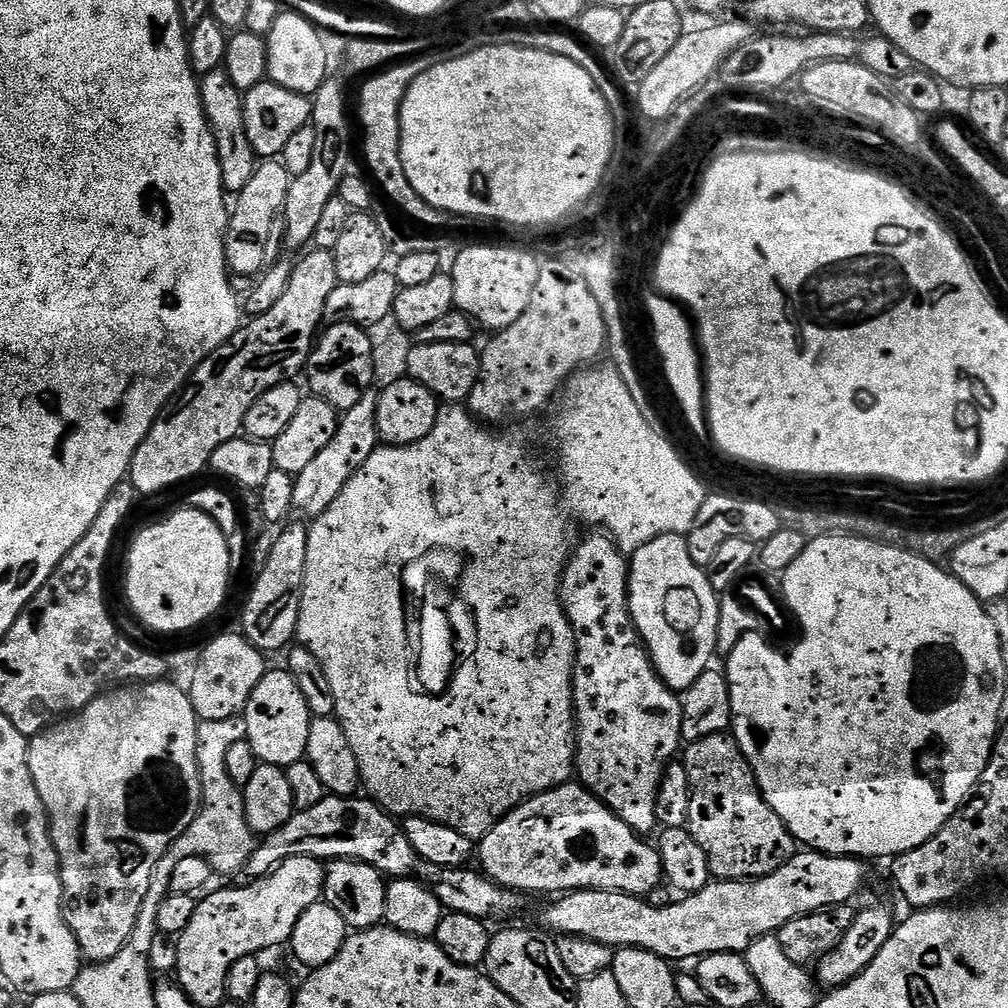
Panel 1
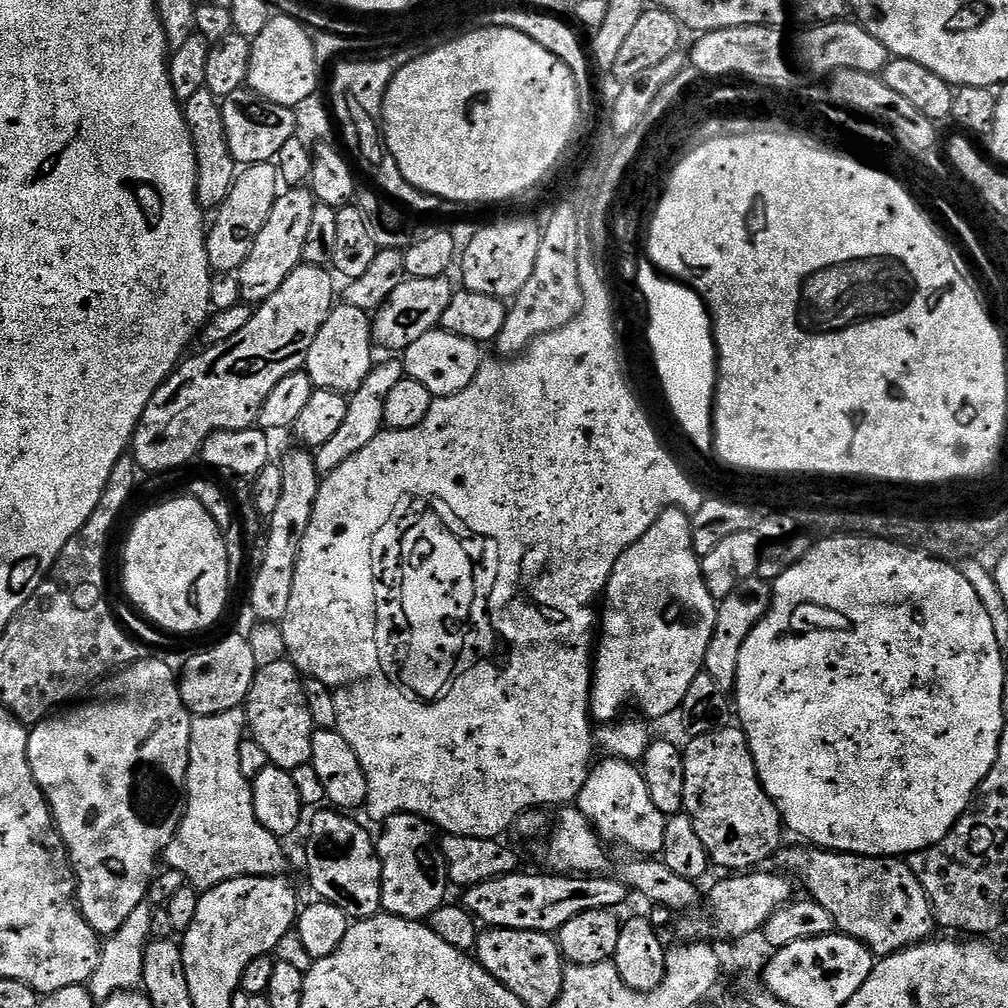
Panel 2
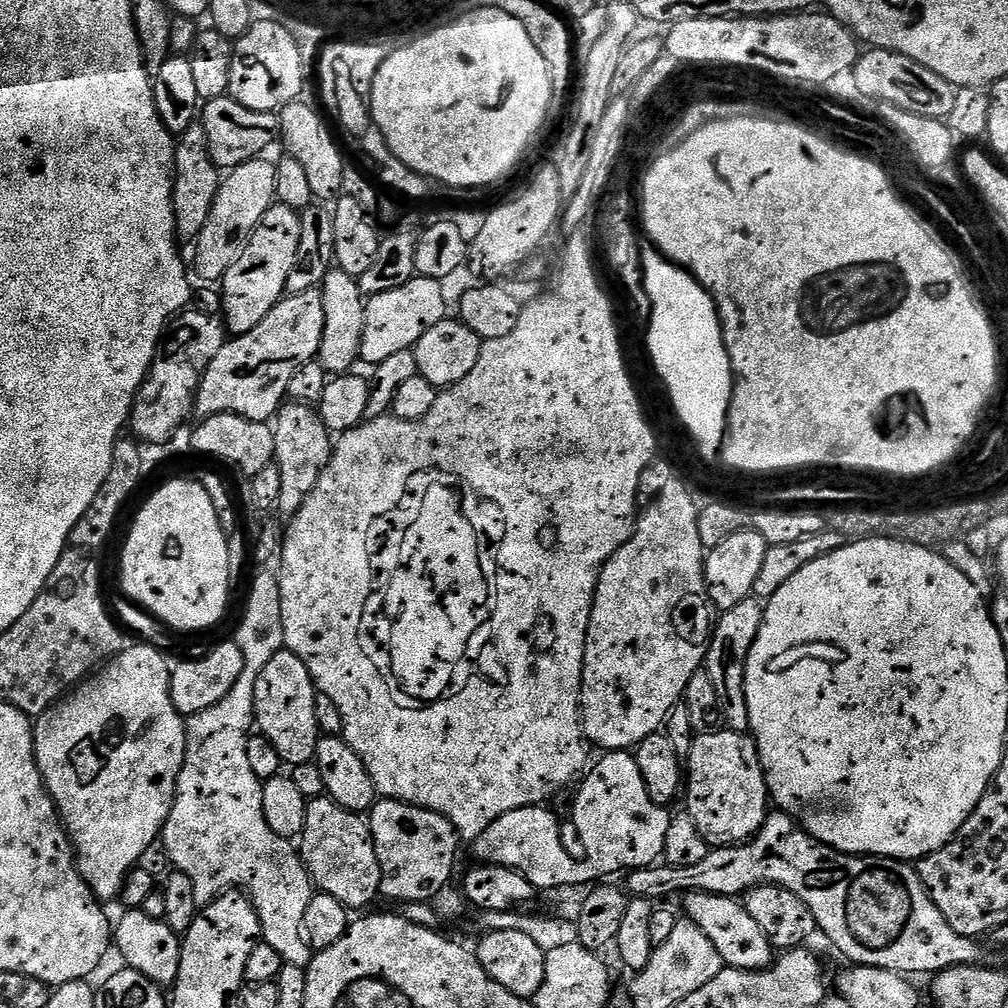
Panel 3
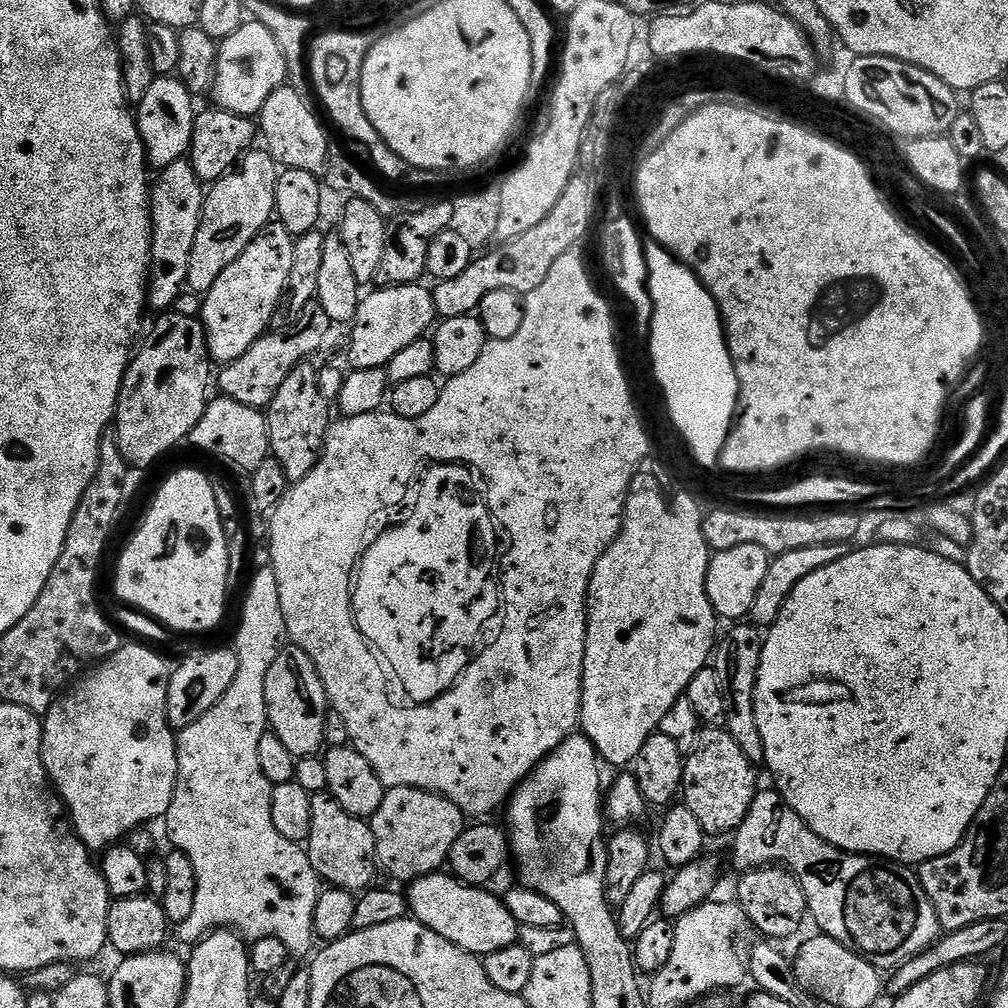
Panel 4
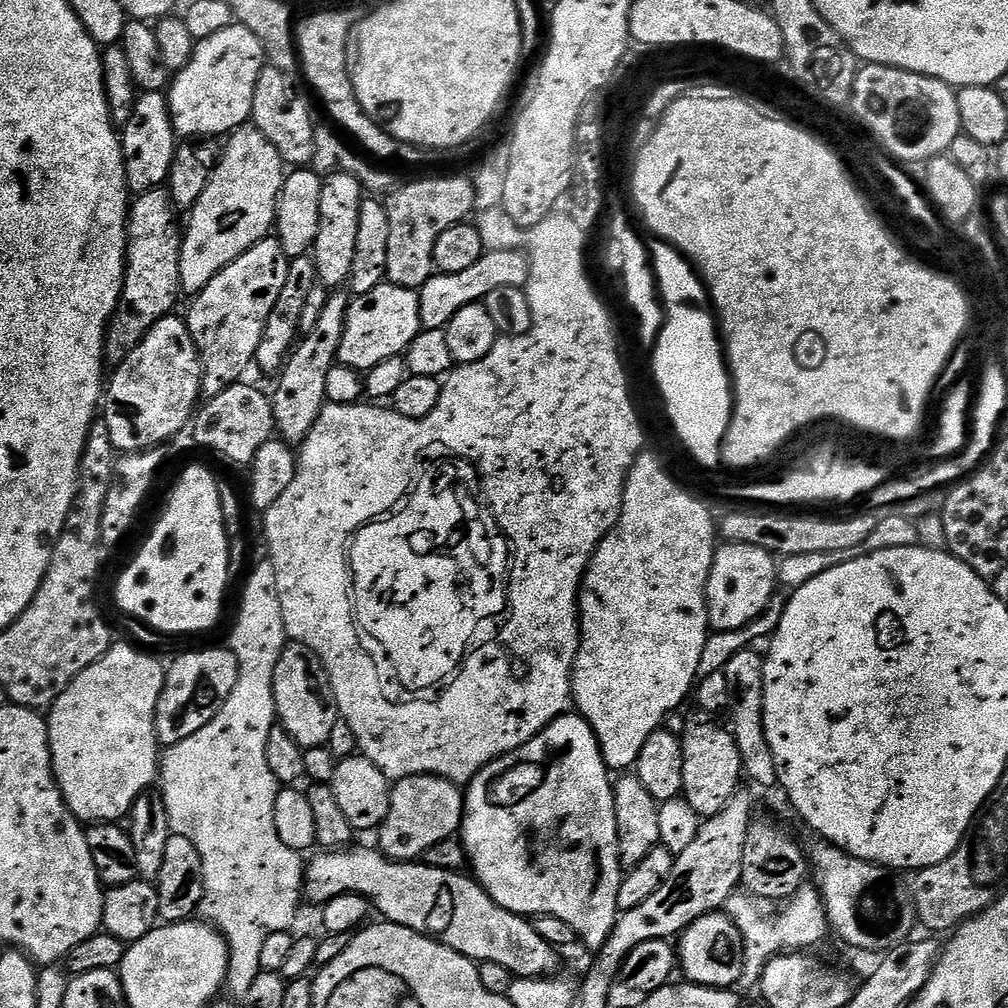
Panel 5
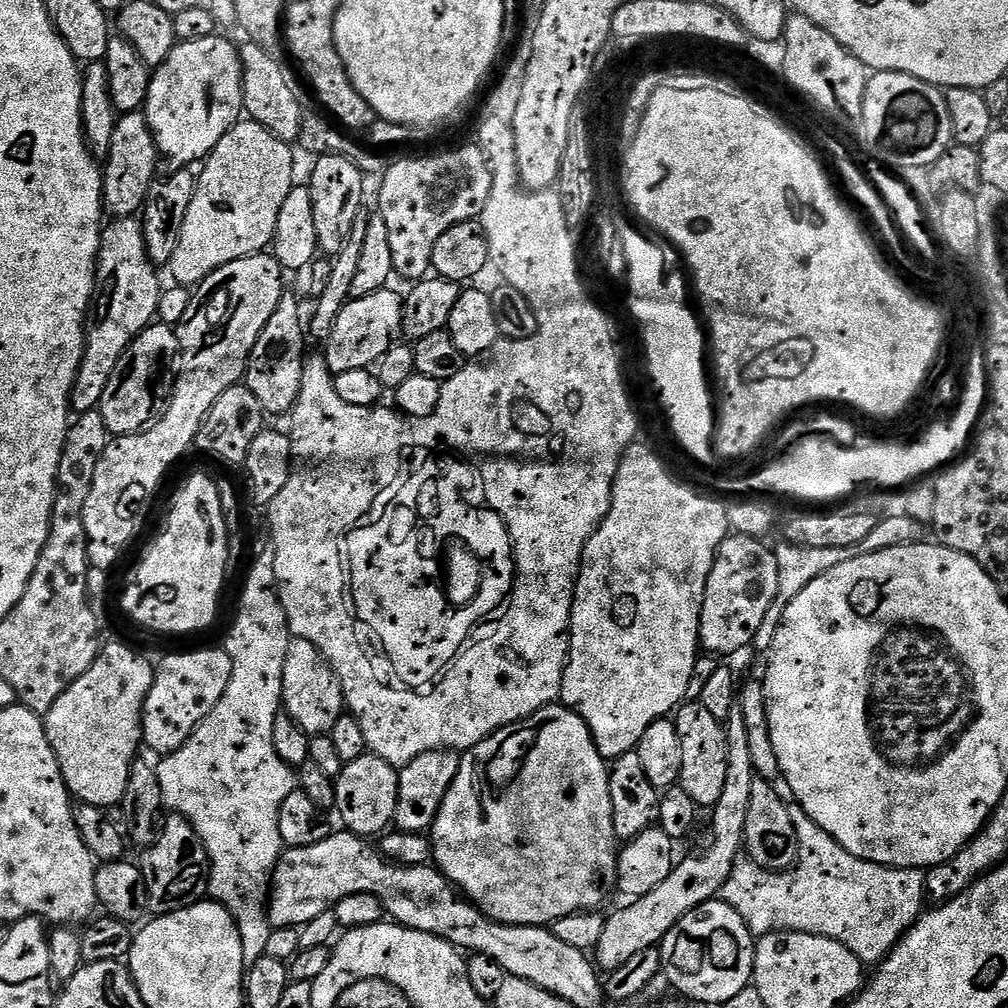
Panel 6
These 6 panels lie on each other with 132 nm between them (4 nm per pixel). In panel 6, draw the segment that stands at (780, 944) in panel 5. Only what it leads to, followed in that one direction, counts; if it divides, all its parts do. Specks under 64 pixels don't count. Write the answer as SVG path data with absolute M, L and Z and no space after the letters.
M799 806L790 807L790 818L794 818L794 826L798 834L798 842L800 843L800 858L788 869L787 872L771 873L770 880L776 883L776 905L772 904L741 904L735 905L738 914L742 916L743 922L752 931L752 935L756 938L768 936L771 932L805 932L806 934L818 934L826 938L834 938L838 942L842 942L842 946L846 946L846 950L850 950L859 958L861 964L865 966L879 965L894 950L894 946L904 935L912 929L913 924L920 919L926 908L926 876L919 868L887 868L885 864L875 864L874 862L866 862L862 858L858 858L854 854L844 851L844 847L840 845L834 838L830 838L830 834L826 834L826 830L822 830L822 826L818 826L811 820L808 815L803 812Z

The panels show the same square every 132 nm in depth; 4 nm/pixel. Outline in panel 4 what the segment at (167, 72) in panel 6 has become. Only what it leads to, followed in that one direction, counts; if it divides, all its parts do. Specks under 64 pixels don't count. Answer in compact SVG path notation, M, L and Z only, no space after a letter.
M249 19L230 38L219 41L218 63L216 63L216 80L210 93L215 107L225 108L239 116L255 117L262 110L266 98L274 90L285 87L288 80L288 63L278 46L278 38L266 30L256 20Z

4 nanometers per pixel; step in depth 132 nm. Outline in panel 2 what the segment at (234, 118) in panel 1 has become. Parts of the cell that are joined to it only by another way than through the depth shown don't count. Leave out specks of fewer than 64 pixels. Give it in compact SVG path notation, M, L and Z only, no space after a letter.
M205 87L183 101L182 107L186 126L194 142L196 197L201 208L215 210L222 202L226 202L238 175L236 159L230 154L230 146L226 142L226 128L222 122L222 100L221 97L210 94L210 90Z

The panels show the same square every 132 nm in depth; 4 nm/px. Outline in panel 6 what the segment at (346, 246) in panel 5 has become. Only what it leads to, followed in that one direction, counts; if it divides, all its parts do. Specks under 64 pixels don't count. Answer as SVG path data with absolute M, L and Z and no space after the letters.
M327 155L315 157L312 177L306 181L310 202L314 202L314 234L318 234L317 249L325 257L334 258L346 246L354 230L354 222L362 214L364 204L364 183L366 177L354 162L341 156Z

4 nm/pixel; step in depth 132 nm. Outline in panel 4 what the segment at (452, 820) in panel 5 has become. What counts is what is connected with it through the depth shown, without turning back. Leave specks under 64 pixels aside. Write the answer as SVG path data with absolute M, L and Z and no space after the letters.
M390 788L385 791L382 806L372 815L370 825L376 843L376 859L396 880L411 882L439 872L447 865L450 846L466 827L466 817L453 800L417 788Z

